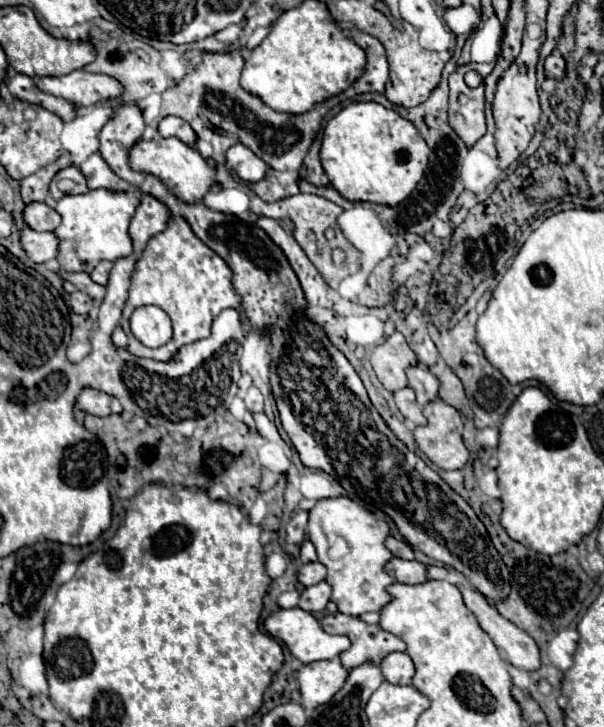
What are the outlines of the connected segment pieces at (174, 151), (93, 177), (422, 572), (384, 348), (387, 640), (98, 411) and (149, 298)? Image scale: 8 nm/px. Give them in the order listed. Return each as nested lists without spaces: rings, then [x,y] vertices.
[[[153,138],[153,140],[137,140],[129,150],[129,166],[137,172],[153,174],[159,178],[169,192],[173,192],[179,200],[187,204],[199,202],[205,192],[209,192],[215,186],[215,170],[207,164],[207,160],[187,144],[183,144],[179,138]]]
[[[99,152],[91,154],[91,162],[83,162],[79,166],[79,170],[87,178],[87,186],[91,190],[97,190],[97,188],[107,188],[109,192],[127,192],[127,190],[131,190],[131,184],[127,184],[125,180],[121,180],[107,166],[107,162],[101,158]]]
[[[391,558],[387,562],[387,574],[401,584],[421,584],[427,580],[427,566],[417,560]]]
[[[393,332],[381,346],[377,346],[371,354],[371,366],[381,380],[381,384],[395,392],[399,388],[407,386],[405,368],[417,364],[417,356],[405,342],[401,332]]]
[[[341,612],[327,614],[321,620],[321,626],[329,634],[343,634],[351,640],[351,648],[341,652],[341,664],[351,670],[359,664],[371,660],[379,664],[391,652],[405,652],[405,642],[375,624],[365,624],[355,616],[347,616]]]
[[[85,388],[77,400],[75,406],[91,416],[109,416],[111,414],[111,396],[101,392],[101,390],[93,390],[93,388]]]
[[[181,216],[169,218],[167,228],[149,240],[143,256],[135,264],[129,298],[123,308],[123,318],[119,322],[125,334],[131,312],[145,304],[159,306],[171,316],[173,322],[173,338],[161,348],[145,348],[141,342],[129,342],[127,350],[131,354],[153,360],[167,360],[181,346],[207,338],[211,332],[211,322],[215,320],[215,316],[219,316],[221,310],[239,308],[239,296],[231,286],[229,266],[221,256],[217,256],[193,234],[189,224]]]

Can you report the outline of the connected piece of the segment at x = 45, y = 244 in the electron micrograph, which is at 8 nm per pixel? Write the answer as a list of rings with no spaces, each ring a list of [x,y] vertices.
[[[31,228],[21,230],[21,248],[33,262],[49,262],[57,254],[59,240],[53,232],[35,232]]]

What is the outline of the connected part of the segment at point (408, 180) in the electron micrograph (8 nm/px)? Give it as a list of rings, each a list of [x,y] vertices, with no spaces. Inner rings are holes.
[[[353,102],[335,114],[321,142],[321,164],[331,186],[351,202],[375,202],[397,206],[423,178],[427,168],[429,146],[413,126],[395,110],[377,102]]]

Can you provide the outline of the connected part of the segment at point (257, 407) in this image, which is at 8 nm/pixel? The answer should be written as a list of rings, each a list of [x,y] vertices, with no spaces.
[[[255,386],[249,388],[249,392],[245,396],[245,404],[247,404],[247,408],[251,412],[263,412],[263,396],[261,396],[261,392]]]

